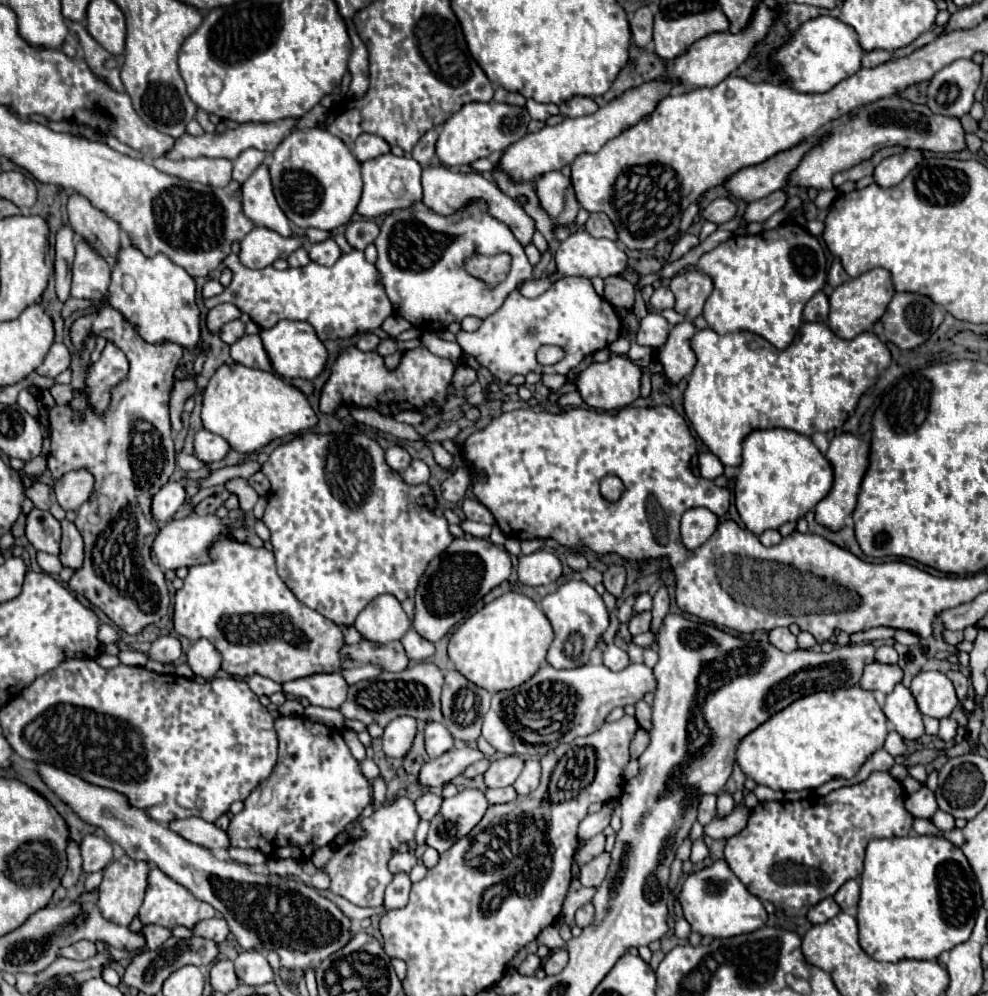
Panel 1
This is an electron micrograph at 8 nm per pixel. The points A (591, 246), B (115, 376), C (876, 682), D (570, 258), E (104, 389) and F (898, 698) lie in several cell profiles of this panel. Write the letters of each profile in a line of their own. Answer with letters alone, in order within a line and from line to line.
A D
B E
C
F

